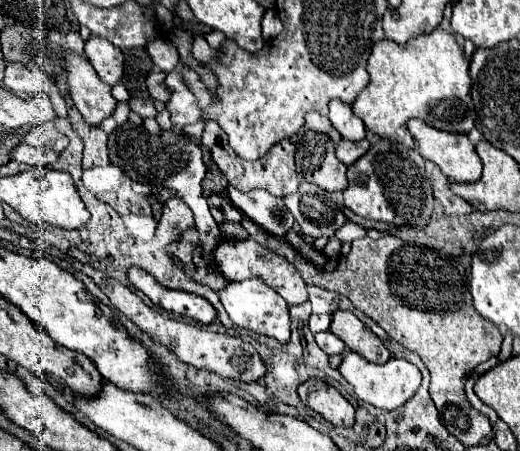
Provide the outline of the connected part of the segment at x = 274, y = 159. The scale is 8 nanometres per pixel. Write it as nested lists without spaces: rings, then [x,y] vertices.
[[[205,122],[203,144],[211,150],[211,156],[213,156],[215,164],[225,174],[225,178],[229,180],[229,184],[235,186],[241,192],[249,192],[253,188],[263,188],[263,190],[271,192],[273,196],[287,196],[287,194],[295,192],[295,188],[299,186],[299,176],[297,176],[295,158],[293,158],[295,156],[295,146],[289,140],[285,140],[283,144],[277,144],[277,148],[271,148],[271,152],[267,156],[263,156],[263,160],[247,162],[247,160],[235,156],[235,152],[231,152],[231,148],[227,144],[227,134],[221,132],[219,124]]]

